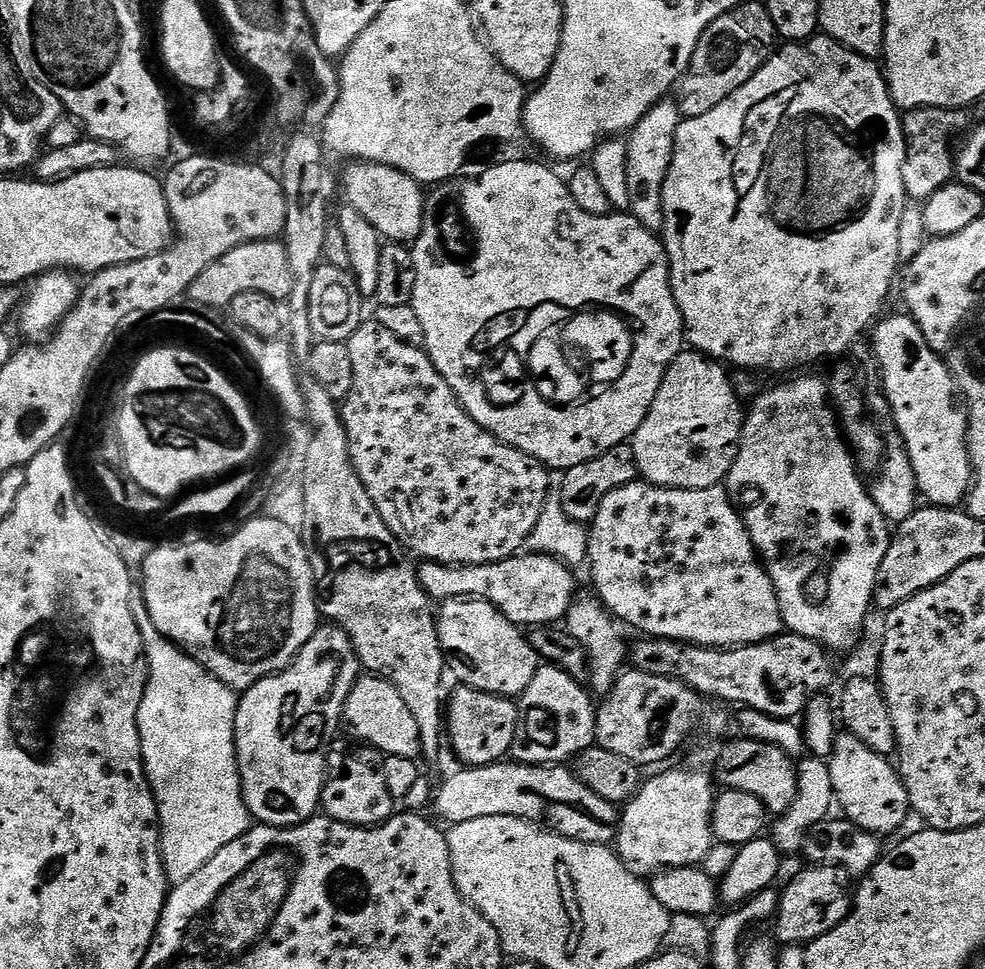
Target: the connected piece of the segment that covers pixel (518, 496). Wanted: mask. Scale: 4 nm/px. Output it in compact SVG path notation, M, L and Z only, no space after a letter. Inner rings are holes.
M375 318L365 319L346 343L353 363L353 388L343 401L342 415L344 429L348 431L350 458L358 478L366 486L378 514L384 519L388 529L413 557L421 556L421 561L433 564L493 564L517 555L527 545L534 526L538 526L538 518L542 518L544 504L550 499L548 487L551 486L552 480L548 477L551 476L549 469L534 457L527 456L525 452L520 452L509 444L503 444L497 436L471 420L454 390L446 382L446 378L442 378L442 374L423 347L394 338L394 334L390 334L390 330L386 330L386 326L379 324Z

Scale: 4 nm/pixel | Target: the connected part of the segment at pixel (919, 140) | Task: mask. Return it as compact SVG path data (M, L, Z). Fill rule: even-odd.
M913 108L902 116L904 138L908 142L906 162L902 168L904 185L909 201L929 200L938 190L942 190L954 176L954 148L948 145L956 135L967 133L969 113L962 108Z

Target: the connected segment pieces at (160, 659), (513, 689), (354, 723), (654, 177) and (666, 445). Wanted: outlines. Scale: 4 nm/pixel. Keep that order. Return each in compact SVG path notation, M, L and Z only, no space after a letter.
M133 591L132 609L148 659L148 685L138 710L140 749L159 806L164 875L175 886L198 874L222 846L242 838L254 824L241 794L237 764L234 722L238 696L154 626L143 591Z
M471 598L445 600L438 608L436 629L447 667L451 675L453 672L460 679L461 685L476 688L480 692L489 692L495 696L519 698L524 695L524 691L536 676L538 657L532 648L532 643L517 625L511 624L490 602Z
M364 674L357 679L344 707L343 723L360 740L373 744L384 756L401 756L416 760L421 755L418 722L406 710L402 694L390 683L375 674Z
M665 98L648 111L632 127L628 141L628 169L626 182L630 185L628 208L638 223L651 232L659 233L664 227L664 203L662 190L670 174L670 166L676 149L676 135L681 122L680 105L675 99Z
M685 350L676 357L676 361L666 370L666 374L662 378L662 386L658 386L658 394L654 394L654 402L650 406L650 410L646 414L646 418L642 422L642 426L638 426L638 430L631 438L632 449L634 450L634 458L636 459L637 473L647 483L656 484L660 488L685 488L686 490L706 490L707 488L715 488L723 485L727 481L730 470L734 466L734 458L740 449L740 435L744 429L745 409L740 409L742 403L741 397L738 395L733 377L727 376L725 365L717 362L707 356L703 356L695 350Z

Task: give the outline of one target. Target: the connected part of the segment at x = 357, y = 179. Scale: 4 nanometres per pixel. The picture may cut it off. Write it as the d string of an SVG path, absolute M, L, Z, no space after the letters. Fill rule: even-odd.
M352 162L348 173L342 176L342 192L348 195L347 203L357 208L373 224L381 237L388 242L414 242L424 229L426 215L425 189L412 176L385 164Z

